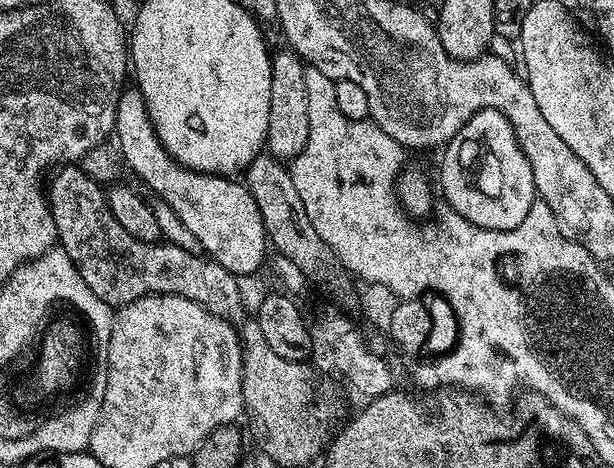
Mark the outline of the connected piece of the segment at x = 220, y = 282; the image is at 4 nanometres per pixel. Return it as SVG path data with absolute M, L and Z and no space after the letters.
M65 163L55 170L52 182L47 182L46 196L48 206L52 212L52 218L56 224L56 236L59 248L64 250L74 263L74 267L86 279L86 287L90 287L99 299L113 307L129 305L134 299L150 297L154 293L166 295L182 295L194 303L198 303L206 311L210 311L215 317L223 317L225 321L239 322L244 309L240 306L240 285L235 273L226 271L218 262L213 261L206 255L191 253L177 245L167 243L142 243L129 235L118 224L118 219L110 215L110 207L106 200L105 190L86 171L76 163Z

